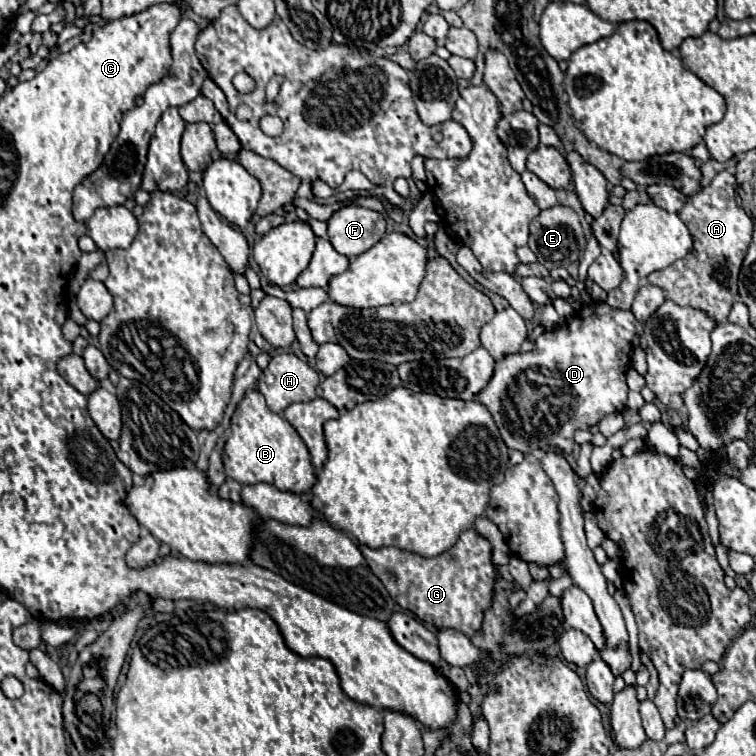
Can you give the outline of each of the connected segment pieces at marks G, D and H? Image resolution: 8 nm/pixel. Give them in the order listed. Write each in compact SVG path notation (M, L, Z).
M467 529L449 551L433 559L425 559L417 553L401 551L397 547L369 549L361 545L361 549L367 557L371 571L383 581L389 595L401 605L401 609L411 611L413 615L437 629L451 627L465 633L467 637L479 631L483 609L491 605L495 565L491 563L489 541L477 535L475 529Z
M593 301L581 305L567 325L553 331L543 331L537 337L533 351L513 353L497 361L489 385L479 393L479 401L493 415L507 447L521 453L551 449L567 455L573 451L573 433L577 429L589 429L591 425L597 425L599 419L603 419L605 415L621 413L625 409L629 391L625 383L625 371L631 363L631 343L633 337L641 333L643 323L637 321L631 311Z
M279 353L271 357L267 369L257 381L267 407L273 413L283 413L291 403L315 399L319 375L297 355Z

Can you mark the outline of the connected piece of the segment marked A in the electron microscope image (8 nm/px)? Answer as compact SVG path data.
M721 171L707 187L685 203L679 217L693 235L693 249L687 257L677 259L673 265L647 277L651 285L659 285L667 291L667 299L675 301L677 305L703 309L715 317L717 323L727 321L727 313L737 297L737 277L753 233L751 217L743 211L743 207L737 205L735 187L735 177L729 171Z

